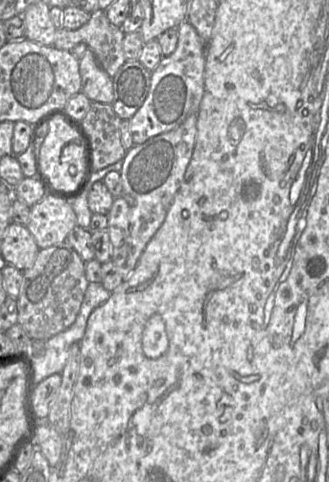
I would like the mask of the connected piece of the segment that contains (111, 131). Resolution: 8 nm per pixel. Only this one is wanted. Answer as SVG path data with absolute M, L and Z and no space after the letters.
M91 102L90 109L82 124L93 147L93 167L95 171L123 160L127 150L121 142L118 117L110 104Z

